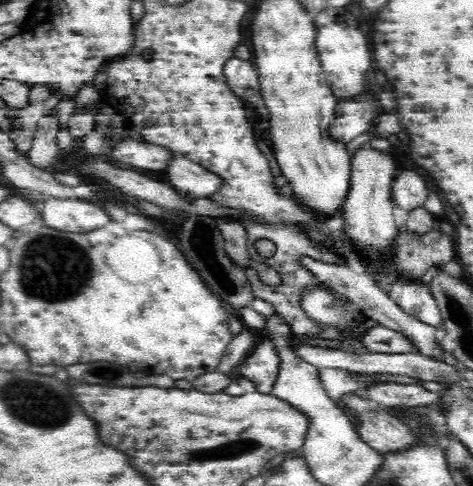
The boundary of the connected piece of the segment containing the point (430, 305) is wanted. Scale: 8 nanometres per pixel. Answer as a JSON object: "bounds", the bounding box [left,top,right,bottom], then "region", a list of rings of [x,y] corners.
{"bounds":[391,281,443,328],"region":[[[421,281],[398,282],[392,285],[391,297],[408,316],[436,328],[442,326],[443,318],[436,299]]]}

